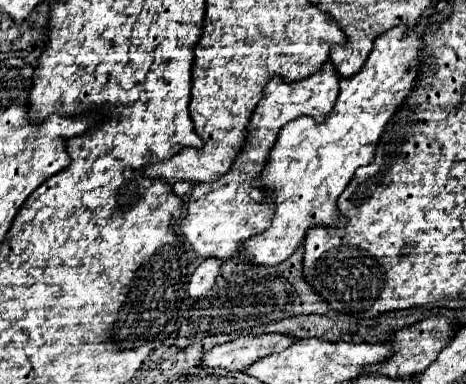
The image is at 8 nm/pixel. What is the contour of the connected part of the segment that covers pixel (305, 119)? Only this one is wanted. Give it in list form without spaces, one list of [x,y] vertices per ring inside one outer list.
[[[392,28],[374,40],[374,48],[364,62],[364,68],[350,78],[340,80],[338,100],[326,122],[316,122],[312,116],[300,116],[288,122],[270,152],[270,160],[256,180],[256,186],[272,190],[276,214],[268,230],[256,234],[242,248],[242,256],[254,264],[276,266],[284,262],[304,234],[312,226],[336,226],[342,220],[336,200],[348,186],[356,168],[374,160],[376,142],[390,120],[392,112],[402,104],[412,90],[418,72],[420,34],[404,34],[406,28]]]

